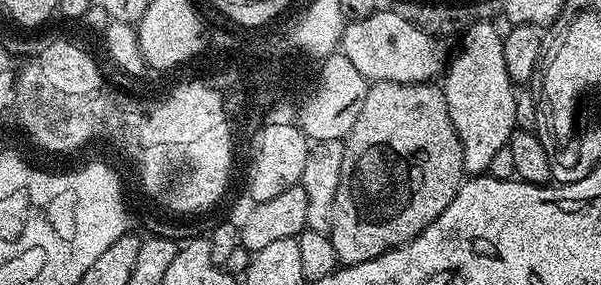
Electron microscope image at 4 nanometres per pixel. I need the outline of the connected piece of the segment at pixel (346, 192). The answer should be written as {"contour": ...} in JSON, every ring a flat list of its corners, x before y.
{"contour":[[378,80,366,87,359,118,355,118,355,126,351,126,344,139,343,170,339,170,339,190,335,190,335,210,328,232,342,265,367,262,410,244,451,206,451,198,455,198,466,179,463,146,459,134,455,134,455,126,451,126,445,90,435,85,433,82,400,84]]}

